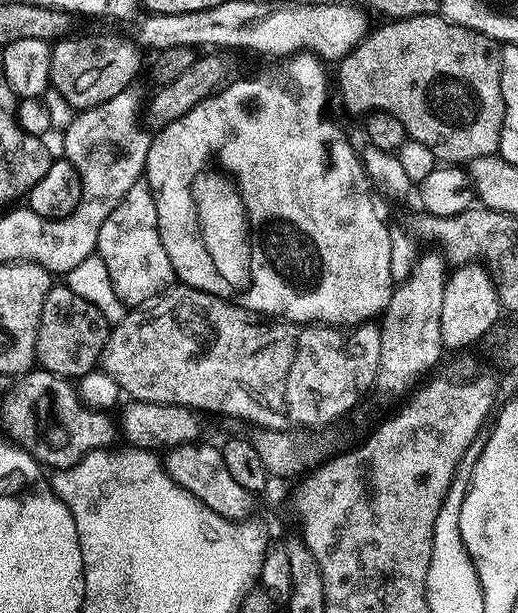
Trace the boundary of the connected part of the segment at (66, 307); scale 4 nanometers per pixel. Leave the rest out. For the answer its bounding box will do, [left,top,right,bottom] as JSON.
[36,283,109,378]

